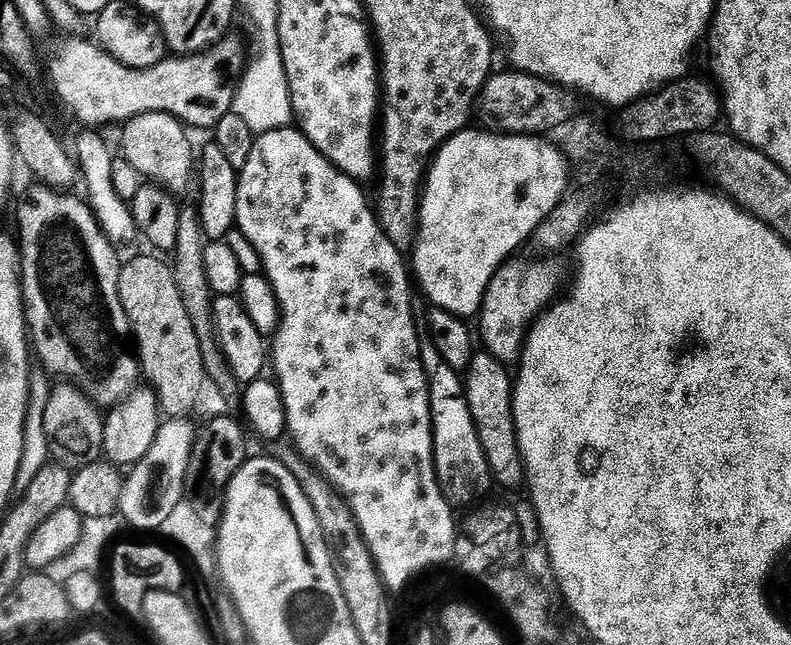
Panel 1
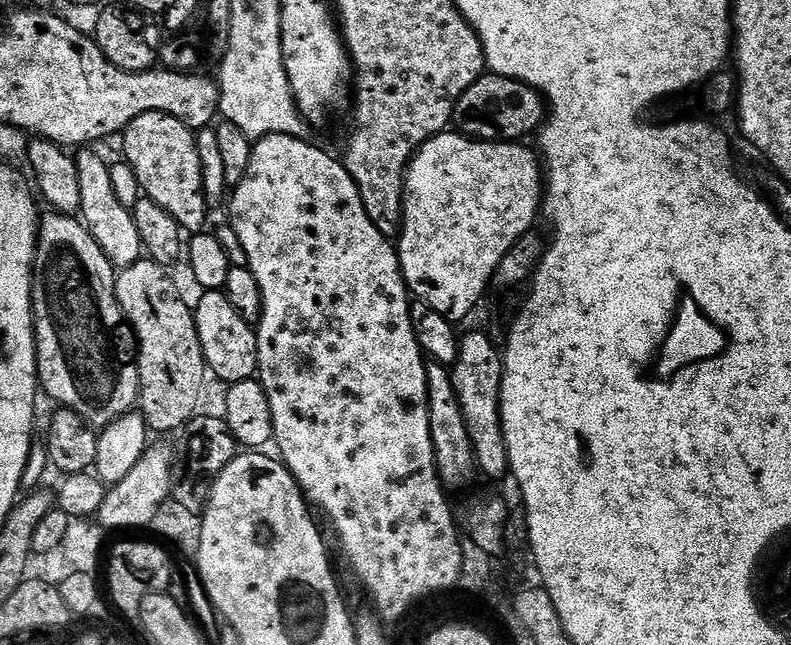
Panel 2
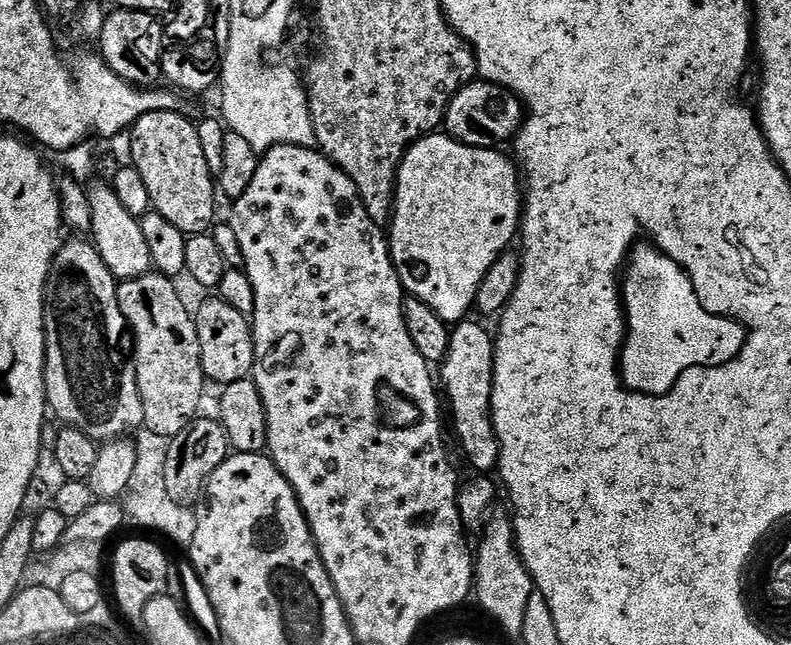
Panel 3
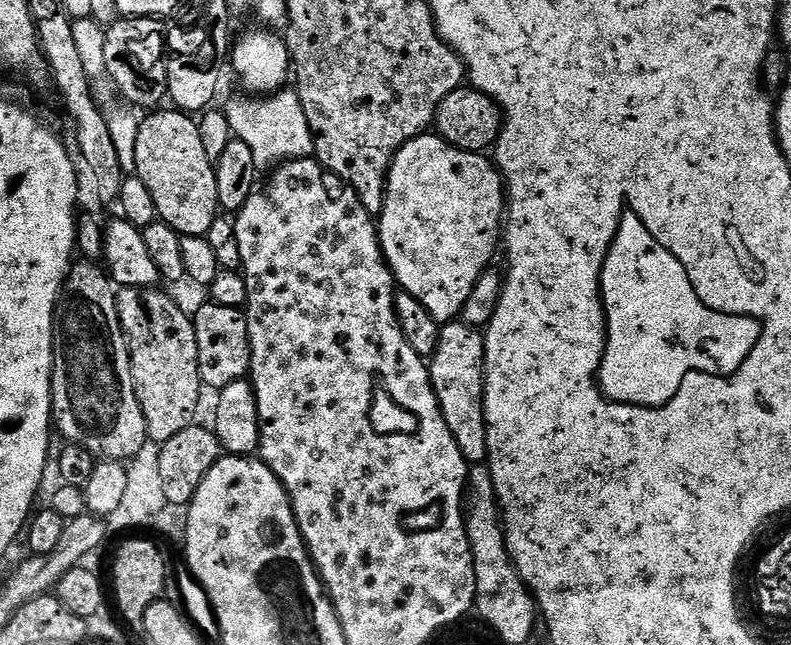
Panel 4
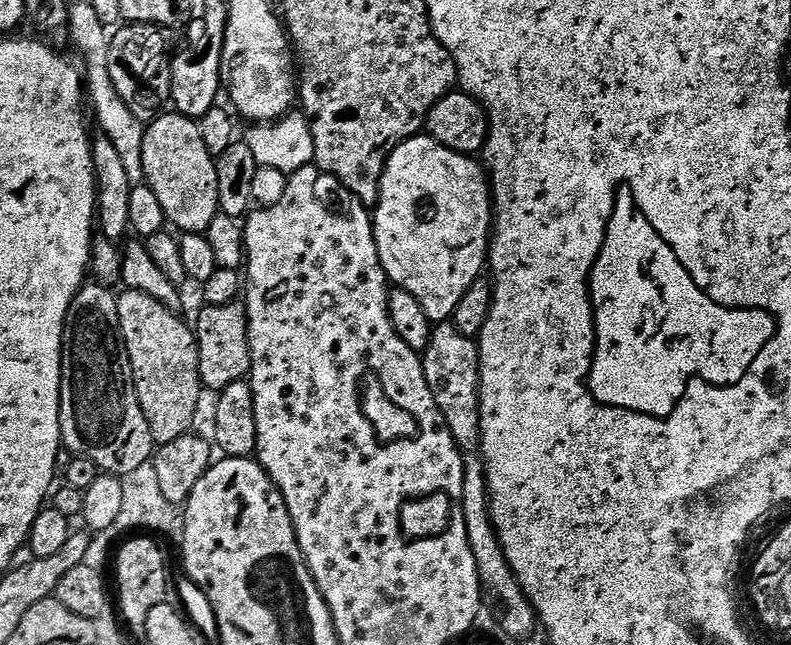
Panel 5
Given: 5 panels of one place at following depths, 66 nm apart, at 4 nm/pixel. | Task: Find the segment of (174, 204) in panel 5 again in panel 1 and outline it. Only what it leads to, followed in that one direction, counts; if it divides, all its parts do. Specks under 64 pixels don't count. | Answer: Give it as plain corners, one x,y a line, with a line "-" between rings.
144,114
125,121
120,130
120,154
133,166
141,179
156,185
169,195
184,193
194,180
196,152
185,125
168,114

